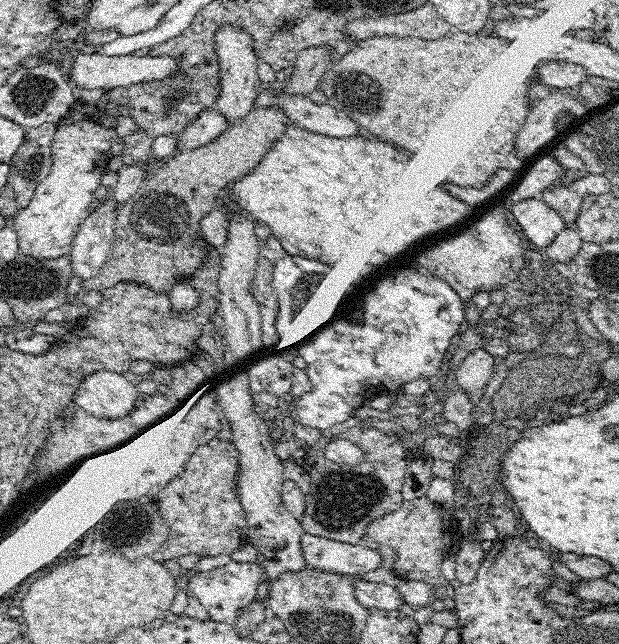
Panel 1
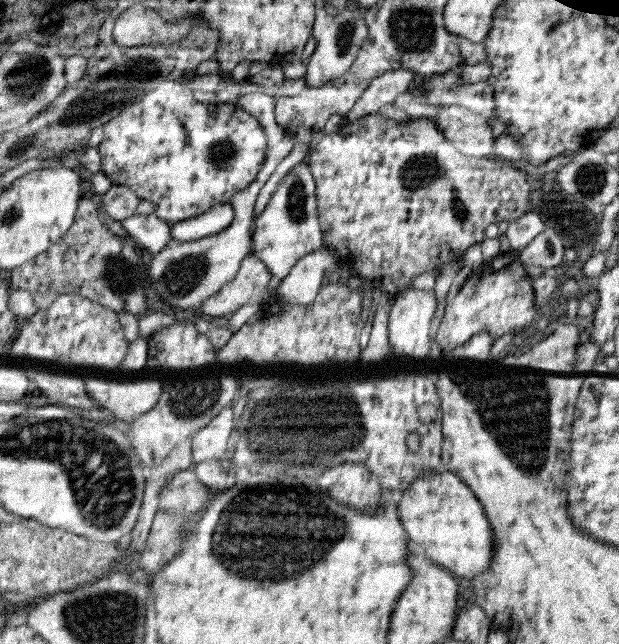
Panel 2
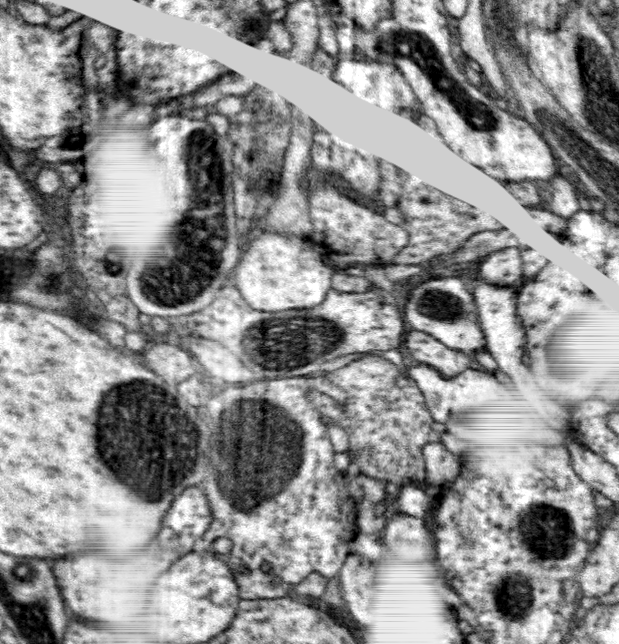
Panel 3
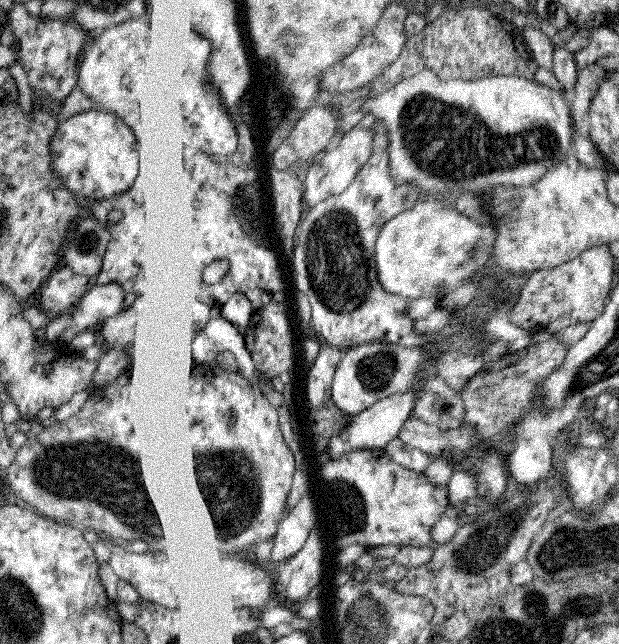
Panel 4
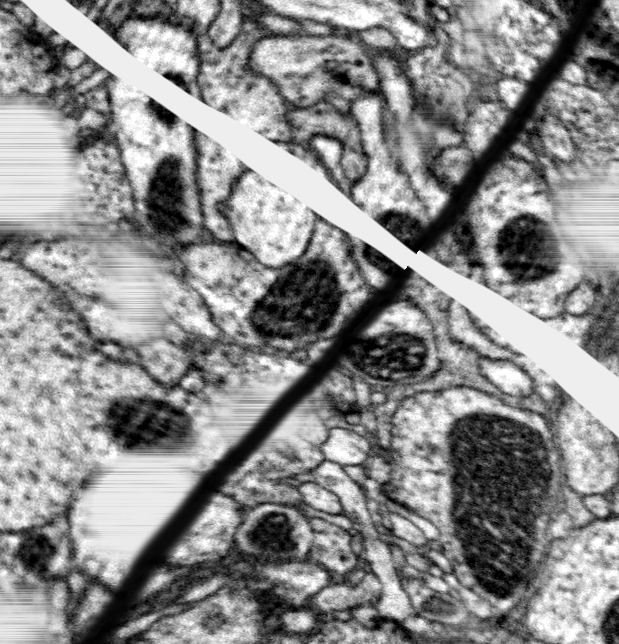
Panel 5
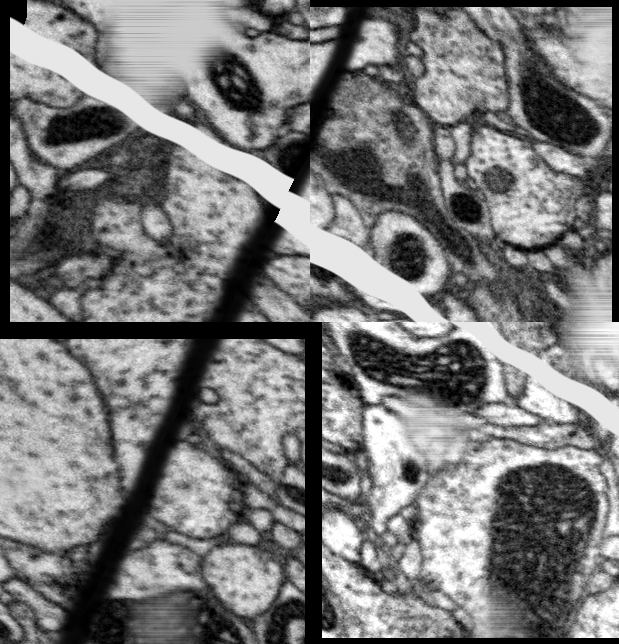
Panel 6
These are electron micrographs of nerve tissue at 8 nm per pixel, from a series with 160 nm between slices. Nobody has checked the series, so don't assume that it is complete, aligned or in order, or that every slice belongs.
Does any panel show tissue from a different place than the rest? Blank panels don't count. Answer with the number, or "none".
1

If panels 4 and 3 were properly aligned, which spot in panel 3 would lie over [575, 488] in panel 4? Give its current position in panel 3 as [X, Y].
[555, 103]

